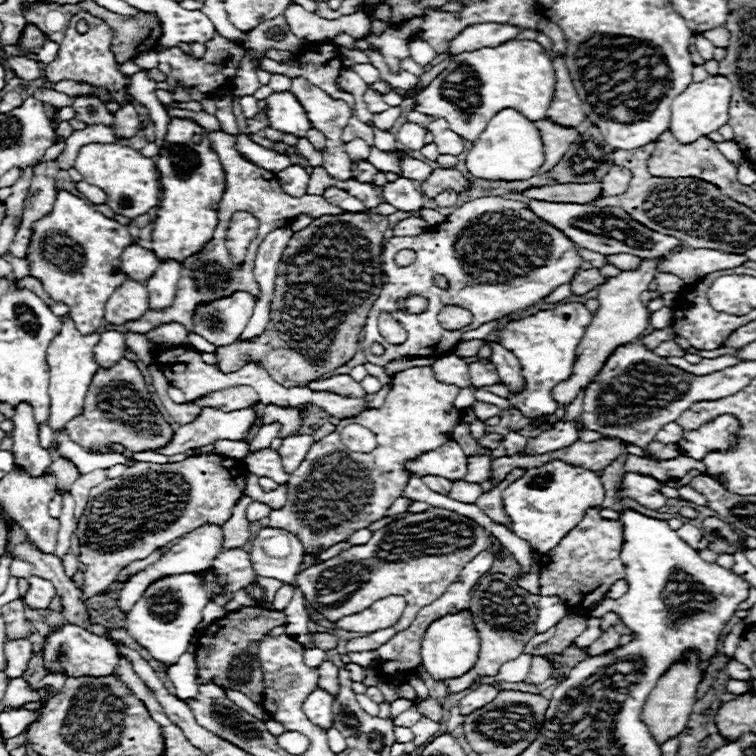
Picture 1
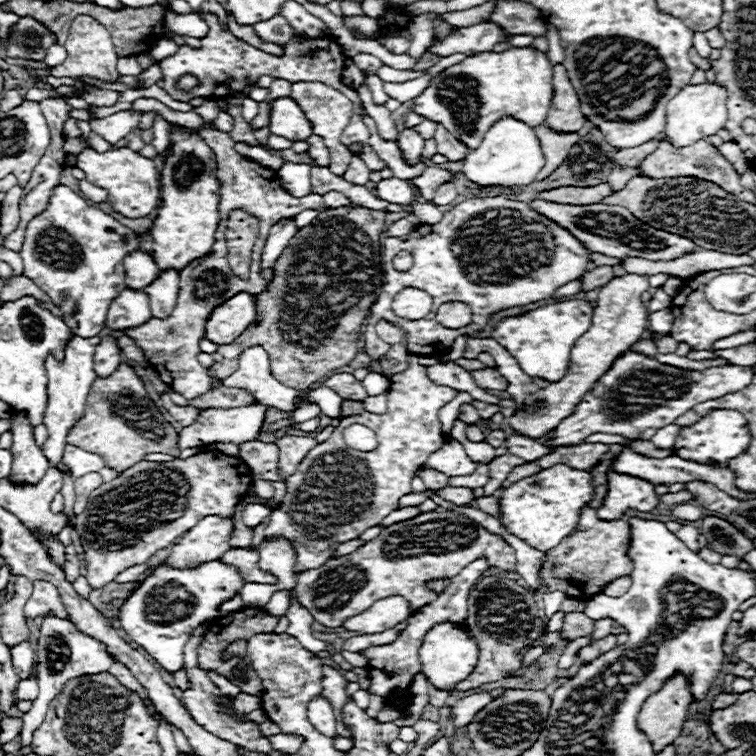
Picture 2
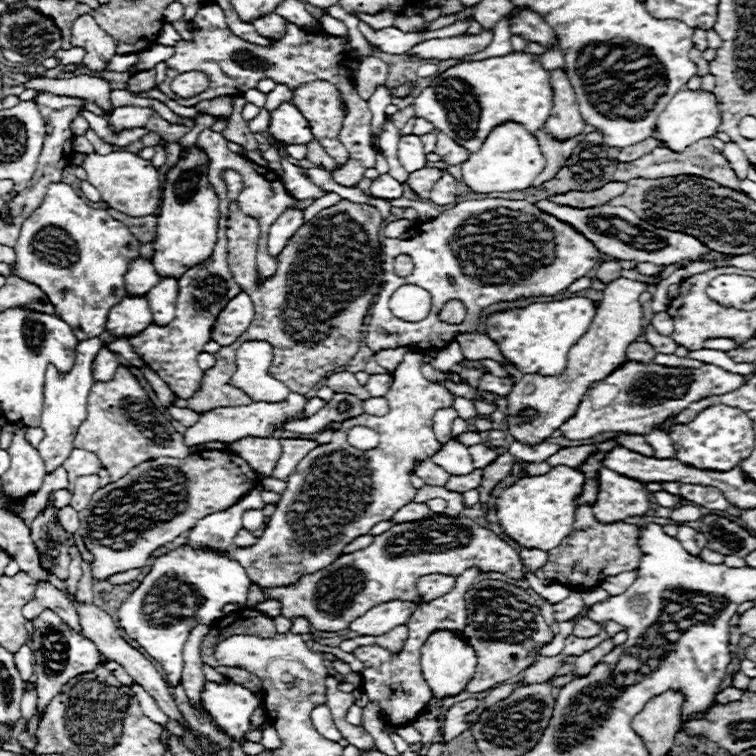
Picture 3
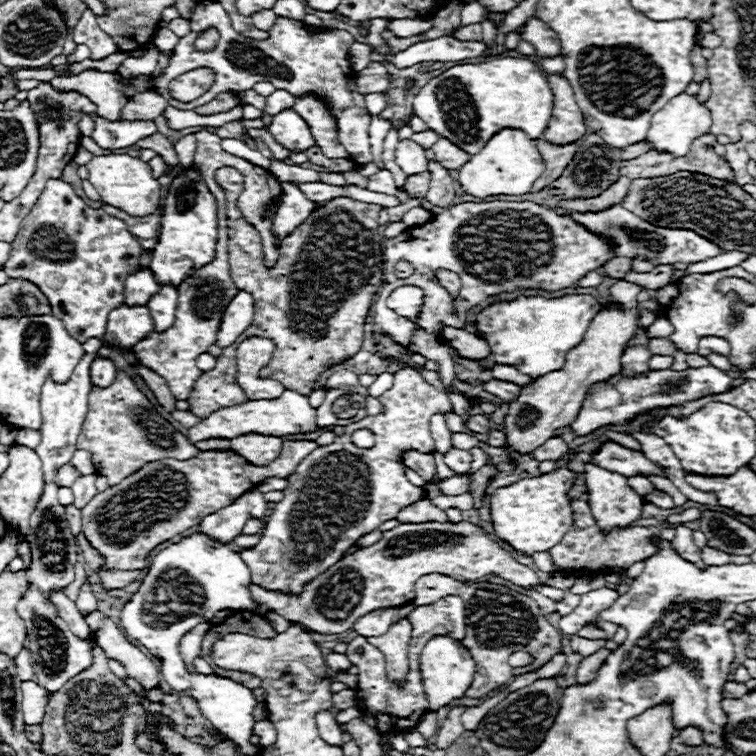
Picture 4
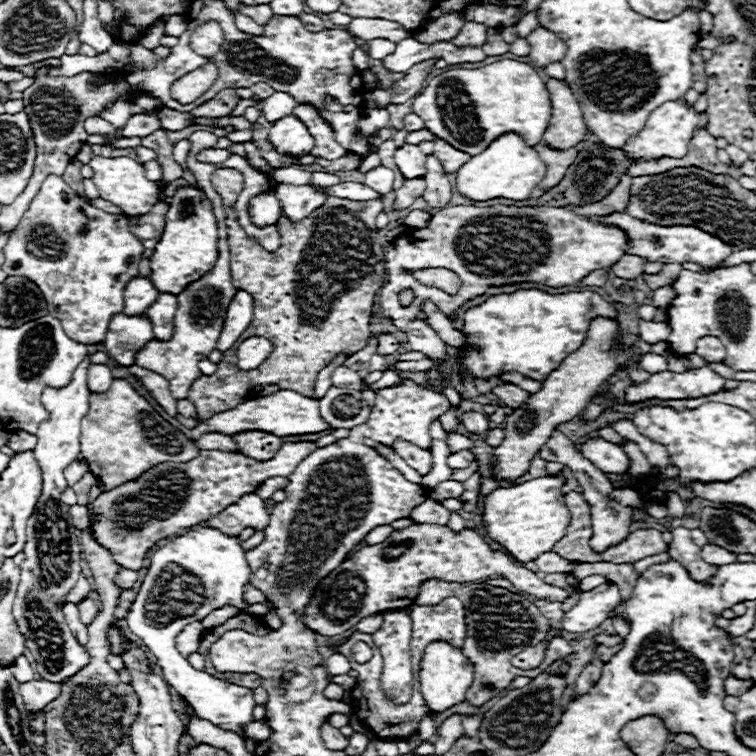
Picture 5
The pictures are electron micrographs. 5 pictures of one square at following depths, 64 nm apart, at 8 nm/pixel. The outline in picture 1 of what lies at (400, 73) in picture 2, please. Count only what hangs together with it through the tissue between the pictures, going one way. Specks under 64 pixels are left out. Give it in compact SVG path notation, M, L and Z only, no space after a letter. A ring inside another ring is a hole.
M366 52L368 56L370 56L370 60L372 60L372 64L380 70L380 76L382 76L382 80L386 80L386 82L390 82L392 86L396 86L396 88L408 88L408 86L412 86L412 84L416 84L418 82L418 78L414 76L414 74L410 74L410 72L398 72L398 74L394 74L394 72L390 72L390 68L388 68L388 64L384 62L384 58L380 56L380 54L376 54L376 52Z

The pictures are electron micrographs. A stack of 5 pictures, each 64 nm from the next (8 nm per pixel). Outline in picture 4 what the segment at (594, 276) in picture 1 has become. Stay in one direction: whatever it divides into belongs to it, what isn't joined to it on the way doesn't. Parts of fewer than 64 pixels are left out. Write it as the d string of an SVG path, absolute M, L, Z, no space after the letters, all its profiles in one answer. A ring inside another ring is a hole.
M618 256L618 258L610 260L608 264L604 264L604 266L600 268L600 274L610 276L610 278L624 278L630 270L632 270L632 258Z

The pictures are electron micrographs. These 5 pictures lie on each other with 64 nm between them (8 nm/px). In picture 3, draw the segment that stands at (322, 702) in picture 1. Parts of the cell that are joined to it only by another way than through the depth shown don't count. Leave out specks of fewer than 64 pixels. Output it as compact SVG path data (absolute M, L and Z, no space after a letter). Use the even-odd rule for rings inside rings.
M326 704L314 708L314 712L312 712L312 724L318 728L318 732L324 738L328 738L332 742L340 742L342 740L342 734L336 730L336 726L332 722L332 716L330 716L330 708Z

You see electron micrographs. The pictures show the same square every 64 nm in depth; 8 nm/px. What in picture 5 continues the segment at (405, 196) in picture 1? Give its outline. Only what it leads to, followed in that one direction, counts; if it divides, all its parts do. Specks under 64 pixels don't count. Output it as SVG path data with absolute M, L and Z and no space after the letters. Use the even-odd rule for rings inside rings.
M376 166L370 172L366 172L366 180L364 184L368 188L372 188L374 192L386 196L388 192L392 192L392 182L394 182L394 172L386 166Z

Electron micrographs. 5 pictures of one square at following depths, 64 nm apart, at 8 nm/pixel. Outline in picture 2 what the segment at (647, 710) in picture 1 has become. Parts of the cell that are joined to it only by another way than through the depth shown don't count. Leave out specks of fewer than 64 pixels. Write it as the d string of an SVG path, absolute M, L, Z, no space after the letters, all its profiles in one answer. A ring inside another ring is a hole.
M684 676L668 680L660 692L644 702L638 714L638 728L648 736L656 754L678 738L690 704L692 696Z

